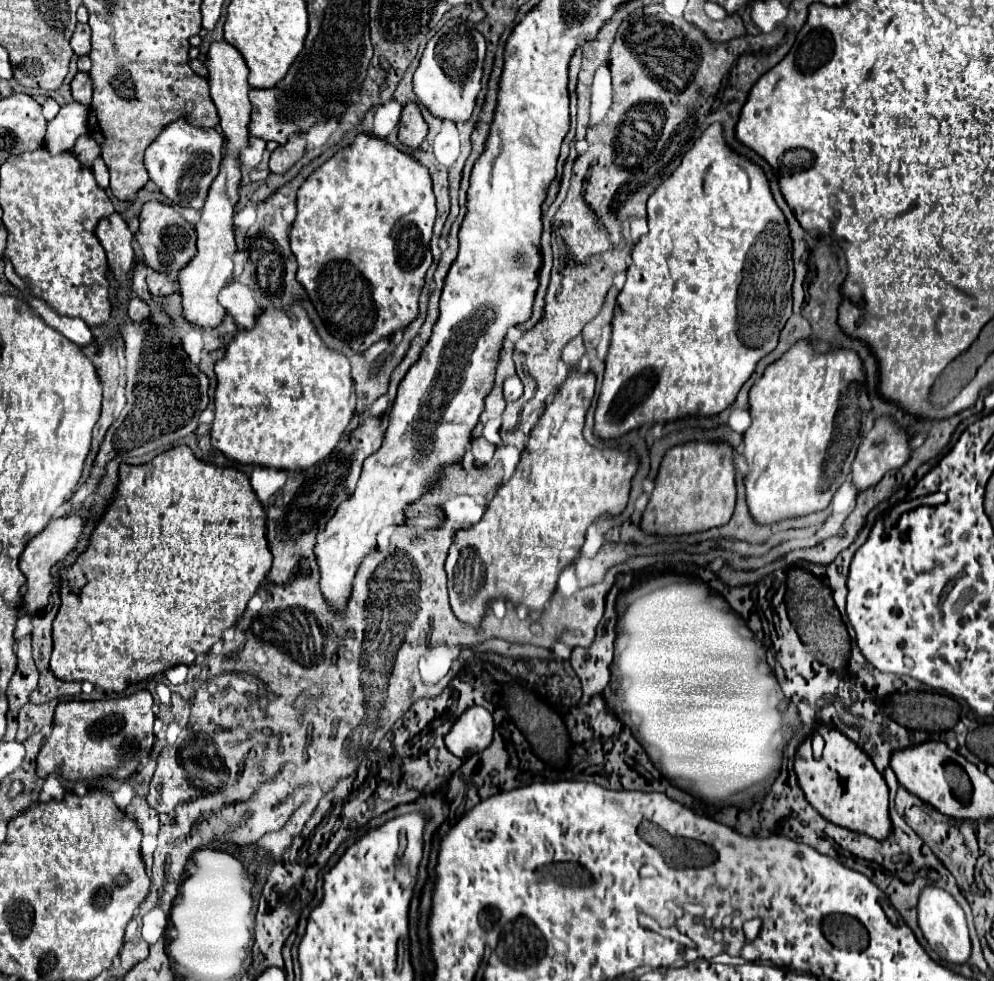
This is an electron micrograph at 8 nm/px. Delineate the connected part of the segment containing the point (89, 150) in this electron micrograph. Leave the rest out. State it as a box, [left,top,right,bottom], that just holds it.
[73,134,101,166]

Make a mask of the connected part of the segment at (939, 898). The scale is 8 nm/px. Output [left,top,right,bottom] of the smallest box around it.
[917,886,971,964]

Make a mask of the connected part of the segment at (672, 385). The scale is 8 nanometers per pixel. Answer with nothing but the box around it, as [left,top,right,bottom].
[595,122,795,438]

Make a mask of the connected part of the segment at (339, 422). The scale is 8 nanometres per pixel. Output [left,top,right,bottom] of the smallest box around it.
[211,304,353,470]

